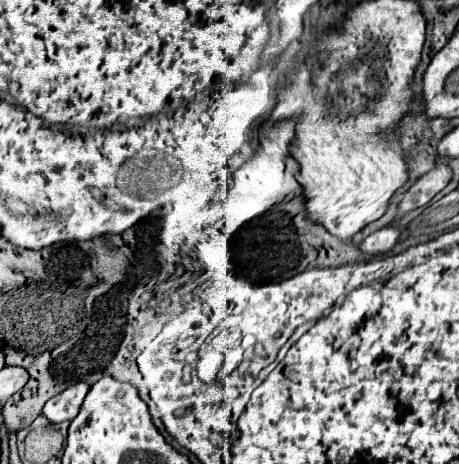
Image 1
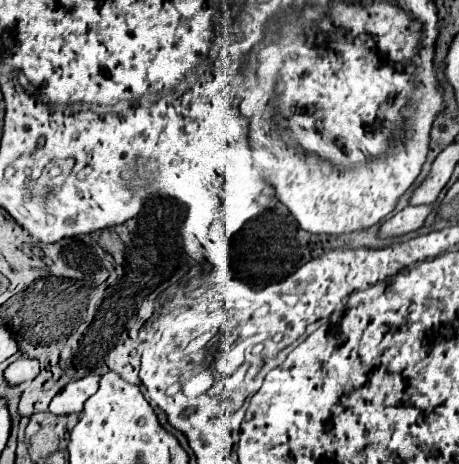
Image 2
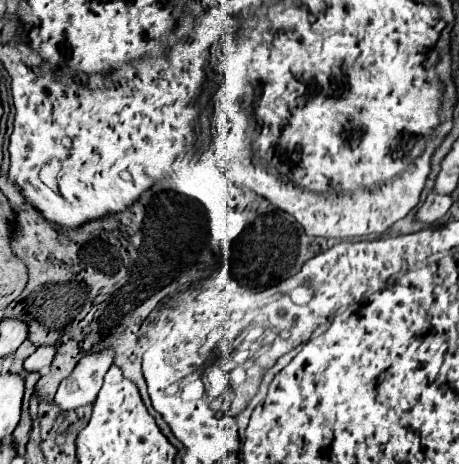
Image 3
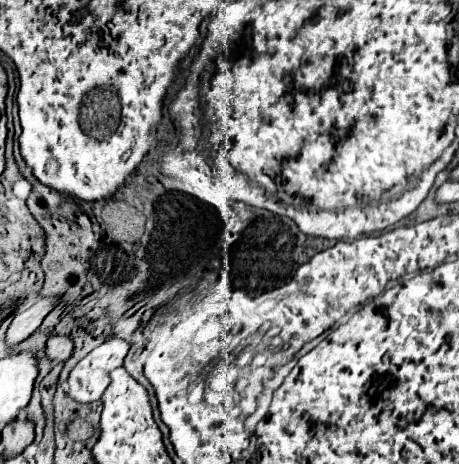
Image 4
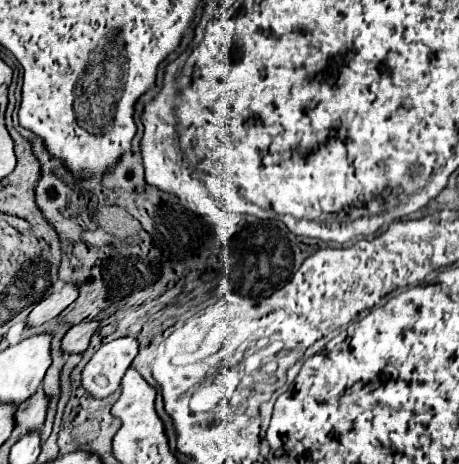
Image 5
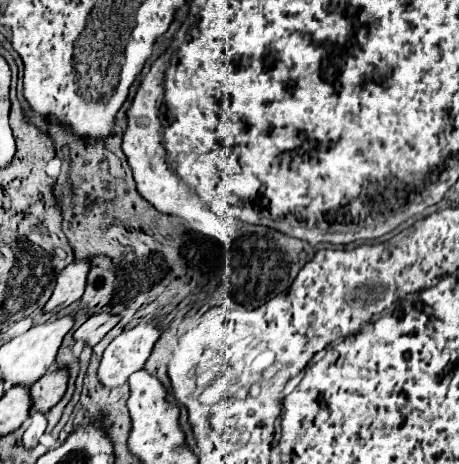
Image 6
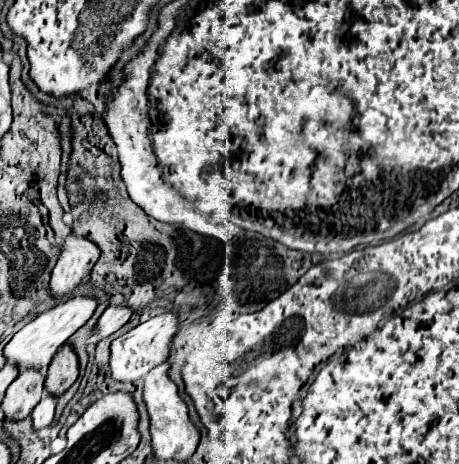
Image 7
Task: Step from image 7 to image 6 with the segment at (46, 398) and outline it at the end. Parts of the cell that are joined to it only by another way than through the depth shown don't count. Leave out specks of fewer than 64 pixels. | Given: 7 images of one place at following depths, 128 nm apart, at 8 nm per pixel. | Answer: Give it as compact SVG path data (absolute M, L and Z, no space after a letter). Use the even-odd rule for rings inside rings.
M32 412L30 426L24 432L24 446L26 448L34 448L40 442L40 436L44 434L46 424L48 424L48 420L46 420L46 416L42 412Z

